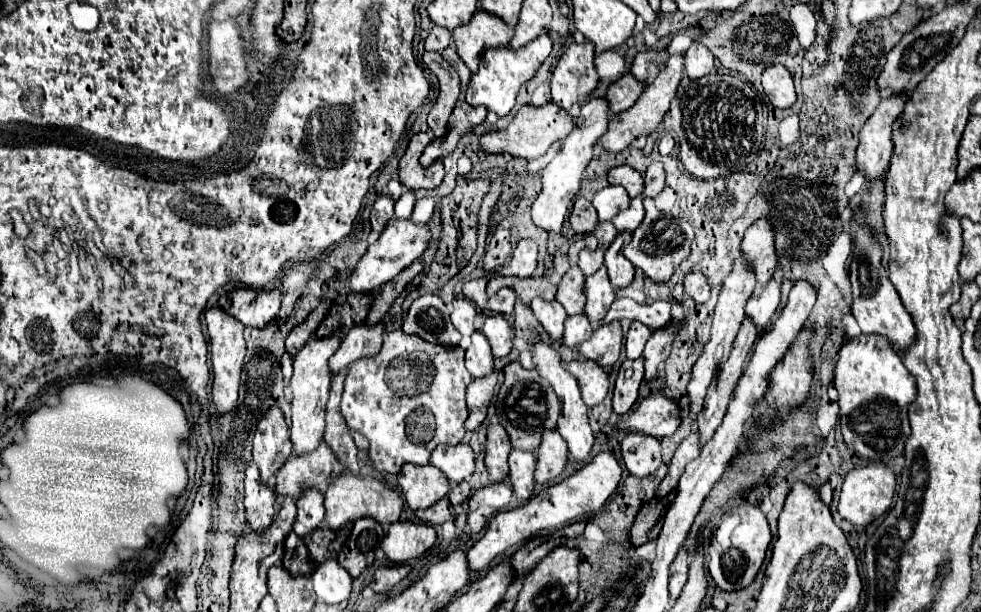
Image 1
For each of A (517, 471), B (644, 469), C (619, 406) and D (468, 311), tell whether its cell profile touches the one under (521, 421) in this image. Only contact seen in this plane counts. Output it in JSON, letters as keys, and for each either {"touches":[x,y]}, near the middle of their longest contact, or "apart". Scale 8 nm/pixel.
{"A":{"touches":[524,449]},"B":"apart","C":"apart","D":"apart"}

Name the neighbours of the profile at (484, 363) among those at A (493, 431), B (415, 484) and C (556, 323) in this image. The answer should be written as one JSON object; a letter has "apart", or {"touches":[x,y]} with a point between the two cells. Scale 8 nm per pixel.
{"A":"apart","B":"apart","C":"apart"}

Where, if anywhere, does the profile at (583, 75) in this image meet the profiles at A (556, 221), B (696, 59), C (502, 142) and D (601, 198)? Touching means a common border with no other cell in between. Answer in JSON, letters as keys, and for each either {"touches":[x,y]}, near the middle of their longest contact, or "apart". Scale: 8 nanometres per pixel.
{"A":{"touches":[587,98]},"B":"apart","C":{"touches":[559,105]},"D":"apart"}

